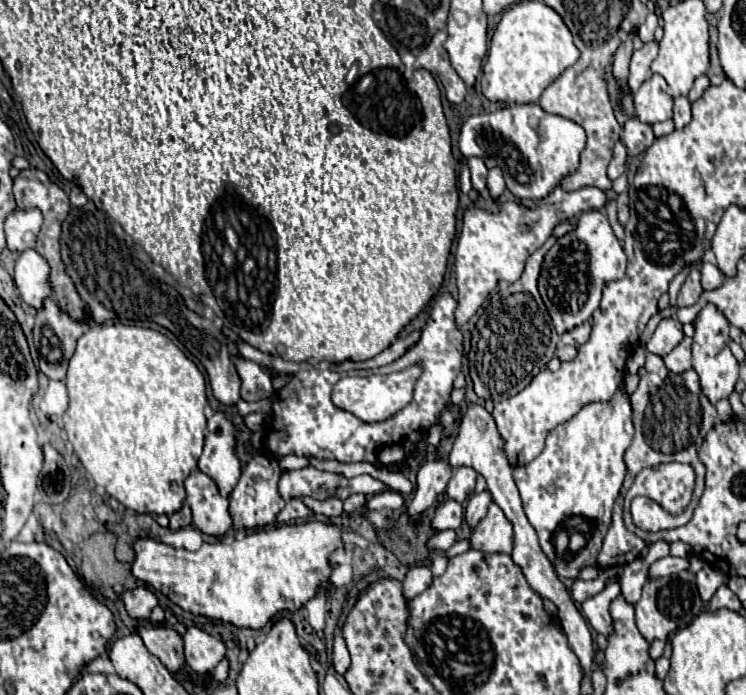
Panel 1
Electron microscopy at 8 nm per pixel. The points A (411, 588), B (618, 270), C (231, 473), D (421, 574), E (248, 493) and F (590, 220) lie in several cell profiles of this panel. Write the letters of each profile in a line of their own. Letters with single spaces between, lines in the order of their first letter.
A D
B F
C
E

